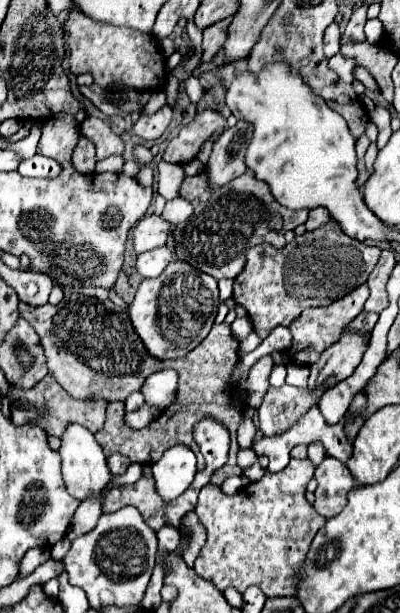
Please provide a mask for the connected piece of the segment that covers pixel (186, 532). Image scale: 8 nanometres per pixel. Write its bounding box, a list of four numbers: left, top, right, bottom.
[180,511,206,567]

